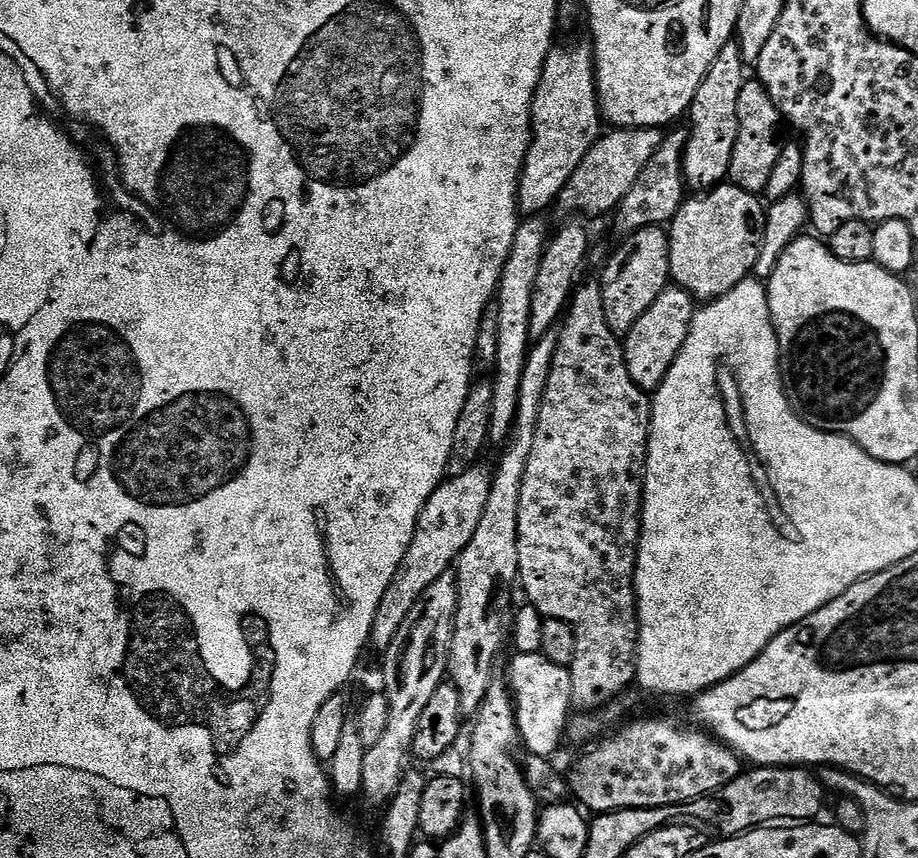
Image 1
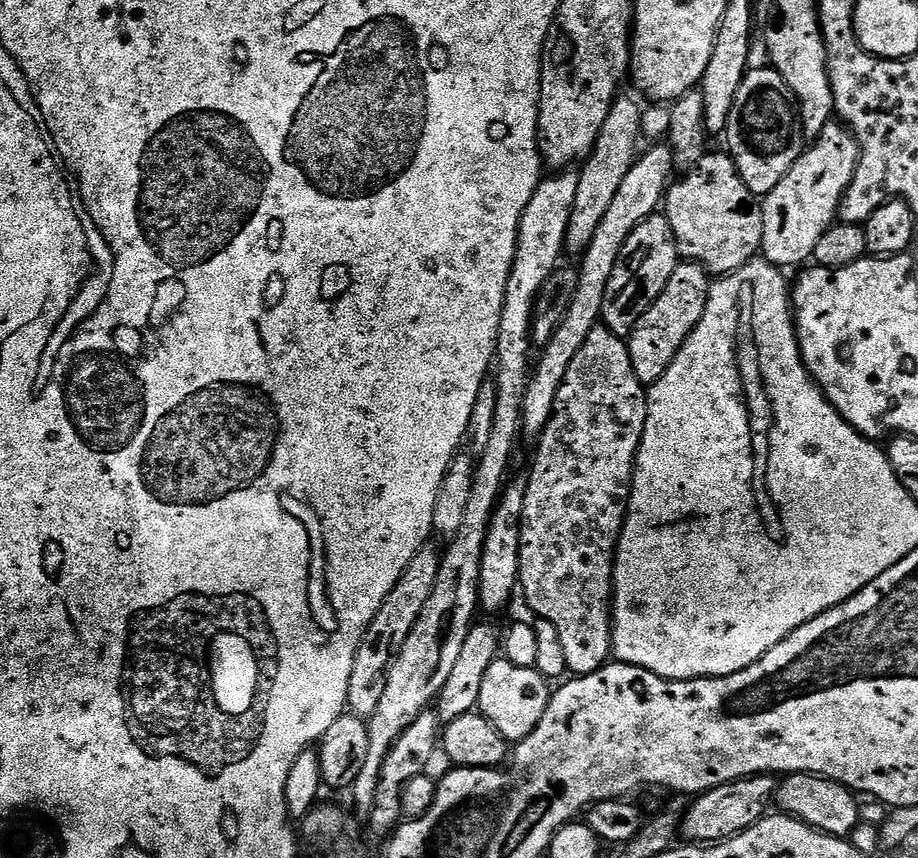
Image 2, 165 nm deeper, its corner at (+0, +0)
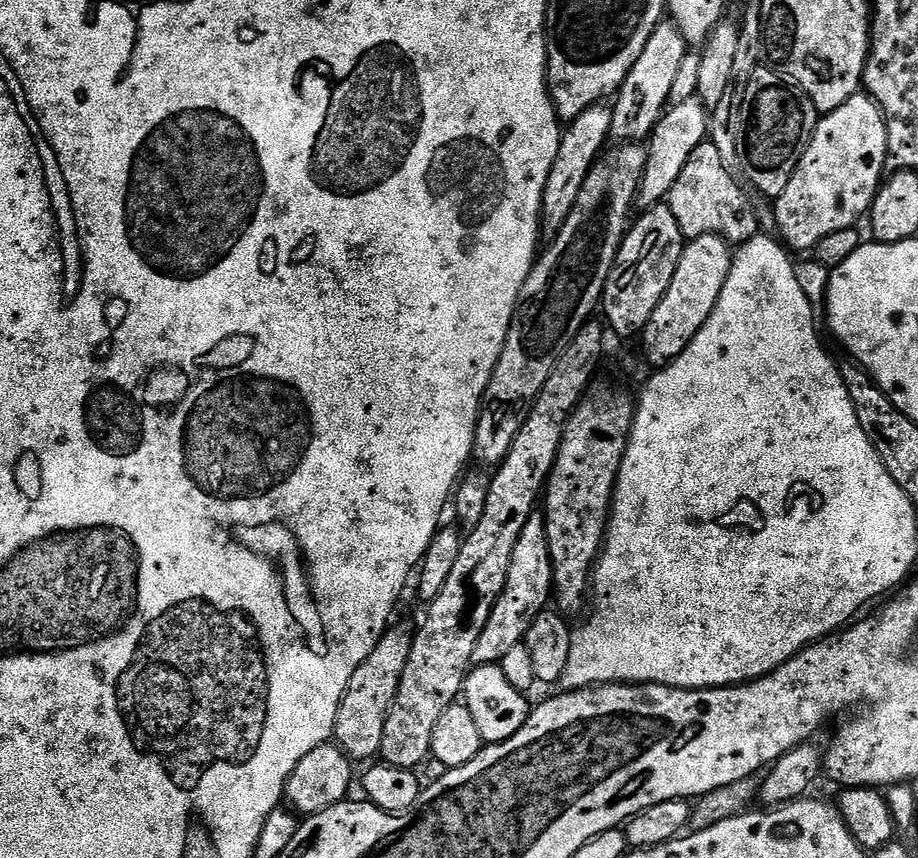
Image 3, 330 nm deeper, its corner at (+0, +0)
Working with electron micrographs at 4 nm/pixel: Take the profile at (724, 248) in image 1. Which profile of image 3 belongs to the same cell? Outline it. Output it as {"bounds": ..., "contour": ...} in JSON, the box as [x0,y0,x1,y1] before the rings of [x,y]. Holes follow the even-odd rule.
{"bounds":[666,142,760,246],"contour":[[[705,142],[697,146],[686,166],[682,166],[682,174],[678,174],[678,182],[674,182],[669,190],[666,203],[684,237],[714,234],[733,246],[739,246],[760,232],[756,208],[748,201],[743,187],[745,185],[726,170],[722,154],[718,154],[718,146]]]}

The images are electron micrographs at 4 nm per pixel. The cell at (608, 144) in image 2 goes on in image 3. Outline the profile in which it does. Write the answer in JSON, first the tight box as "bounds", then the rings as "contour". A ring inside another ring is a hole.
{"bounds":[611,22,690,142],"contour":[[[662,22],[650,34],[646,50],[642,50],[638,62],[626,74],[620,91],[615,93],[612,110],[611,139],[616,142],[638,142],[651,137],[652,131],[669,107],[670,86],[682,66],[682,58],[689,52],[690,46],[682,38],[675,23]]]}

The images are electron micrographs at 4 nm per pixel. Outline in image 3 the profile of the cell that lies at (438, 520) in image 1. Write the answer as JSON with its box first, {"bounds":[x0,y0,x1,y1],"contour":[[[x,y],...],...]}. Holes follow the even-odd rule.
{"bounds":[334,623,413,761],"contour":[[[393,623],[384,632],[384,637],[370,650],[370,658],[354,670],[354,678],[346,686],[346,694],[338,706],[338,718],[334,740],[353,761],[371,761],[379,757],[382,734],[386,730],[386,718],[390,706],[398,694],[398,682],[402,682],[402,670],[406,670],[406,658],[410,658],[413,629],[404,624]]]}

